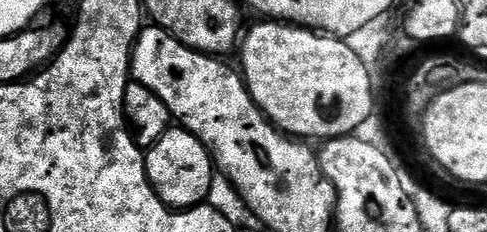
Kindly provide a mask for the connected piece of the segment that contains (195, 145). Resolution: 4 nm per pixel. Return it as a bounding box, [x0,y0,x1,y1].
[145,126,216,210]

